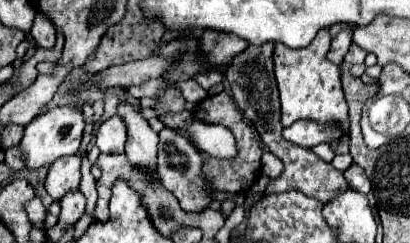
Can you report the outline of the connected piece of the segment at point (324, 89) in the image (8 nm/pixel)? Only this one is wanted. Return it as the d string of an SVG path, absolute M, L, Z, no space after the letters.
M319 30L315 40L307 48L287 48L275 44L275 78L279 84L281 96L281 124L291 126L293 122L307 118L319 124L337 122L343 128L343 134L349 134L349 108L341 90L341 70L339 66L327 60L331 36L329 30Z

